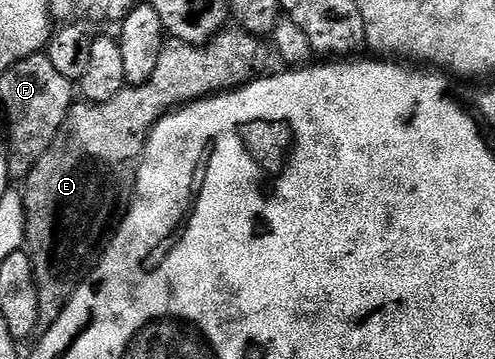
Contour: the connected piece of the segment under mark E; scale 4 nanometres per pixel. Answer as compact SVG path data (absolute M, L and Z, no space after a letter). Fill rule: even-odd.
M224 29L220 31L218 35L214 35L209 42L202 45L186 43L180 39L168 38L161 49L161 57L157 60L157 69L153 69L153 74L149 77L149 81L145 81L145 85L137 85L136 87L126 86L121 93L117 93L117 97L113 97L113 101L105 101L104 103L76 101L72 103L69 113L65 117L65 121L57 133L57 137L53 137L53 145L49 145L49 149L45 149L45 153L41 153L37 165L33 165L29 177L21 187L23 204L25 205L25 217L27 218L25 221L25 233L27 234L25 250L35 270L37 317L39 318L40 332L49 330L57 321L57 317L61 317L65 305L69 305L73 293L77 293L77 289L87 280L87 276L91 274L91 270L95 267L95 264L98 263L99 260L102 259L103 254L107 252L107 247L111 243L111 238L115 236L115 232L119 230L120 225L123 223L123 218L125 218L127 212L130 211L131 201L135 198L135 178L139 172L139 160L143 158L143 150L147 144L147 138L151 136L151 130L153 130L166 115L171 114L172 111L181 107L186 107L189 103L195 103L199 99L206 99L225 91L233 91L236 87L243 87L246 83L252 83L255 79L260 78L260 76L268 70L267 62L273 59L272 48L258 35L250 35L248 31L242 29L231 30L232 29Z

